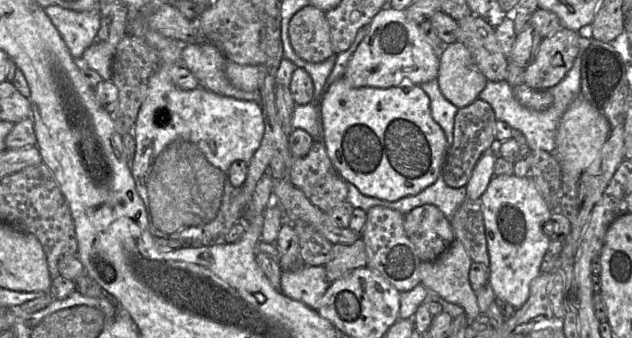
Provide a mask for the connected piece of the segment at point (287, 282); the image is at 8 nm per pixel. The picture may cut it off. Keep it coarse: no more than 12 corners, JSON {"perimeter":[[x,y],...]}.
{"perimeter":[[321,266],[285,270],[280,291],[317,311],[331,283]]}

